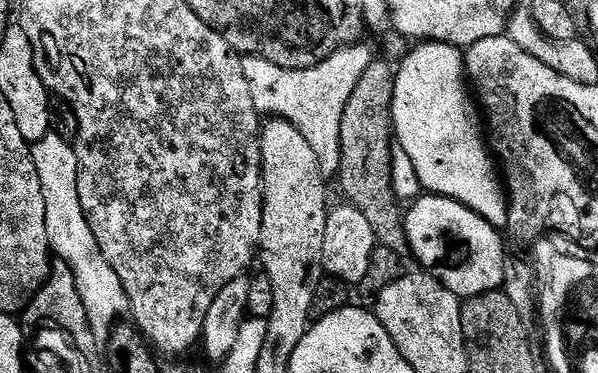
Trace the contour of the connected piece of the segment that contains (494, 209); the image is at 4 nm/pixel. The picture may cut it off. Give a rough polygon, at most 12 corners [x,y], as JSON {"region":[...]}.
{"region":[[417,43],[393,78],[422,190],[496,229],[507,193],[462,50]]}

